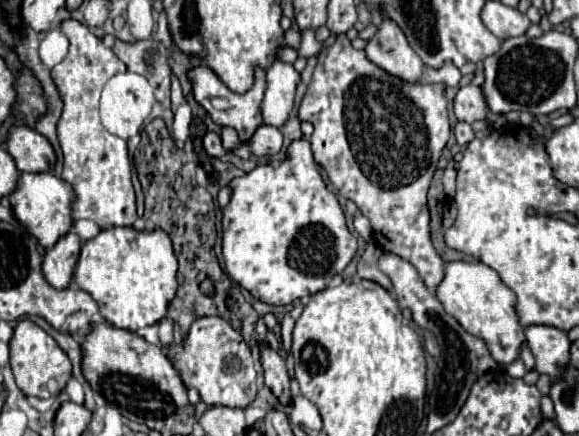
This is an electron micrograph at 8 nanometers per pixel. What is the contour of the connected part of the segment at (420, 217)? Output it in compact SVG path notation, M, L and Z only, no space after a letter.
M338 34L336 42L318 54L318 64L298 116L314 126L310 142L316 164L324 168L334 188L348 200L354 200L358 210L370 220L376 244L384 252L408 260L418 270L424 284L436 288L440 276L444 276L444 262L430 240L426 192L440 160L440 152L446 146L446 138L450 138L444 84L410 84L394 78L372 64L364 50L356 50L346 34Z

